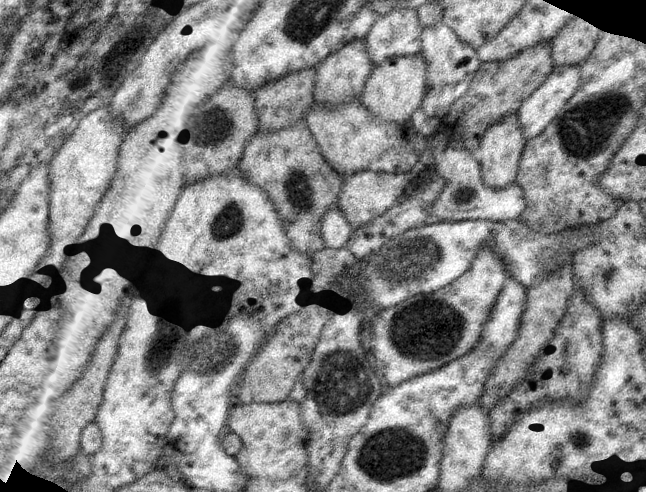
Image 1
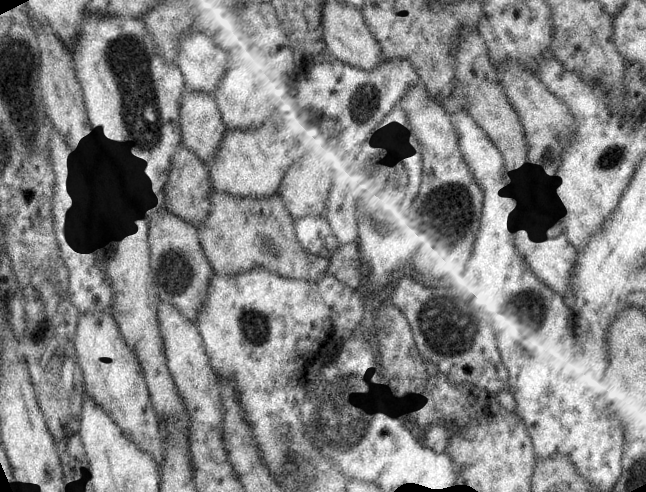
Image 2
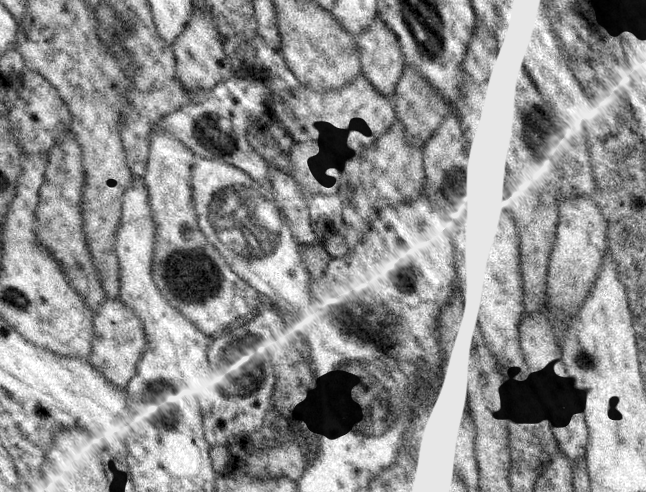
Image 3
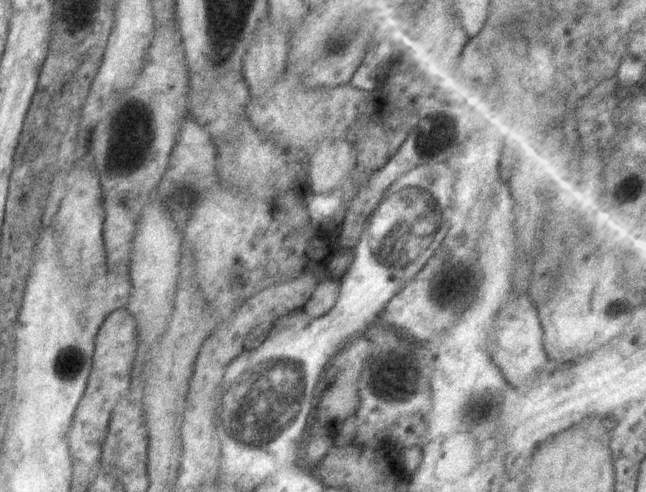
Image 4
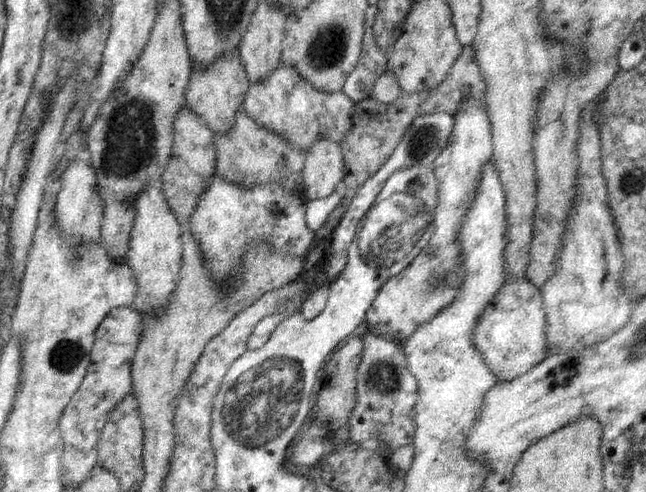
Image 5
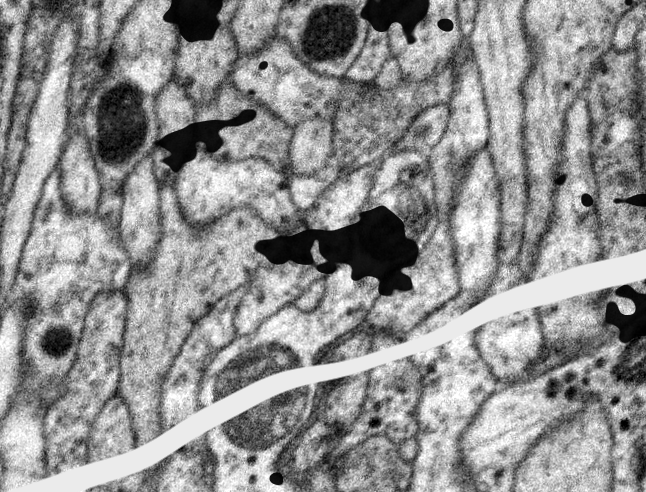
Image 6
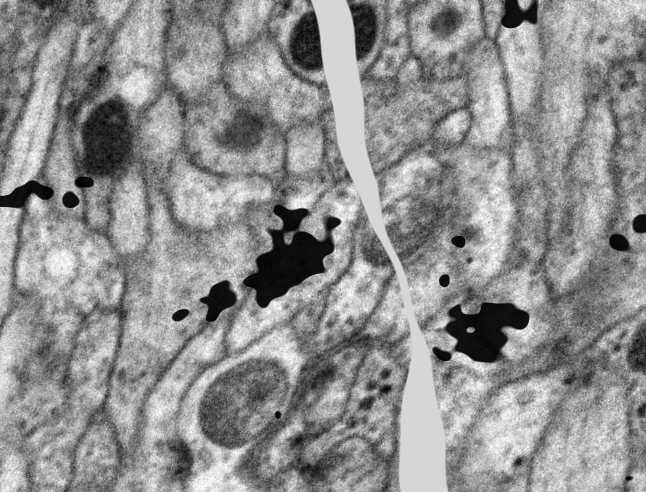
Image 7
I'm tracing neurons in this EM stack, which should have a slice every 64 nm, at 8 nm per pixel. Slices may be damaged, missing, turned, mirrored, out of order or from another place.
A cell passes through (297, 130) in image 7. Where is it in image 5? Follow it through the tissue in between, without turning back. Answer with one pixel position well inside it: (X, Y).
(325, 165)

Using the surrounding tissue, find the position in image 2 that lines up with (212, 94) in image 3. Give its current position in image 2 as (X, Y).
(348, 65)

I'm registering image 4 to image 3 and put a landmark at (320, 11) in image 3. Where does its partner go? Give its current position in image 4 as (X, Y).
(324, 16)

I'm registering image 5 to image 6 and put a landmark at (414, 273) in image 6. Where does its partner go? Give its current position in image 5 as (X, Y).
(404, 282)

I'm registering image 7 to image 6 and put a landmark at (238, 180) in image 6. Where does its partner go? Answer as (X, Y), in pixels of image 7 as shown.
(236, 201)

